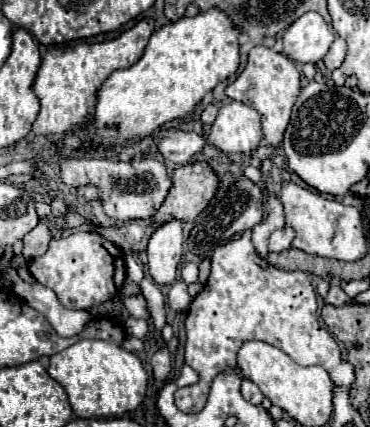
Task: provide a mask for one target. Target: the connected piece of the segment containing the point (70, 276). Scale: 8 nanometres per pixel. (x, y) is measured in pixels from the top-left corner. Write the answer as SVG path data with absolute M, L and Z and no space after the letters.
M75 232L67 238L53 238L49 250L29 262L29 272L39 284L51 288L65 308L85 310L117 296L125 282L125 260L121 250L101 234Z

